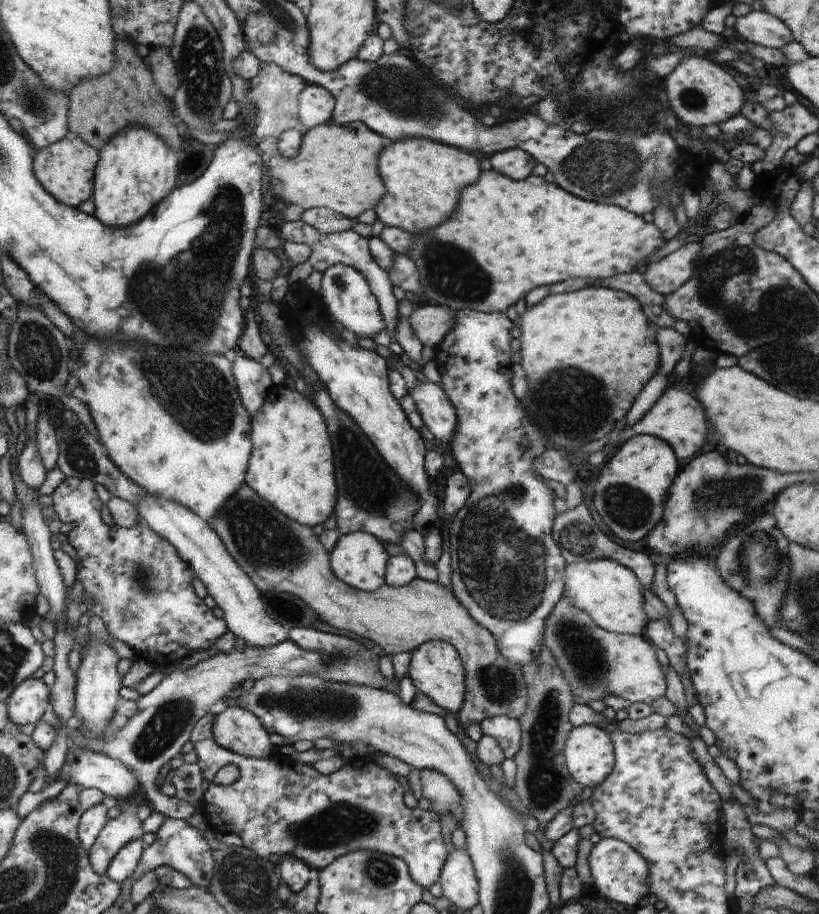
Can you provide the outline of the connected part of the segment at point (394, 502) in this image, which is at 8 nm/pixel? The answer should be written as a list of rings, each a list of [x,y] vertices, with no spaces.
[[[323,386],[318,388],[315,406],[320,410],[328,428],[328,436],[334,450],[334,472],[337,488],[336,520],[342,535],[356,531],[364,531],[374,535],[384,544],[400,544],[402,535],[414,530],[414,517],[423,504],[421,496],[418,500],[414,492],[404,486],[404,482],[388,468],[388,464],[365,432],[354,420],[342,412]]]

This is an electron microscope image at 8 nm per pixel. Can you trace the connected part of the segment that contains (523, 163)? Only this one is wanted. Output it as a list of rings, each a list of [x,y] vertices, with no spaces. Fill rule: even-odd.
[[[508,149],[497,152],[490,158],[492,160],[492,168],[504,176],[510,176],[514,180],[524,180],[530,176],[532,168],[537,163],[530,154],[516,149]]]

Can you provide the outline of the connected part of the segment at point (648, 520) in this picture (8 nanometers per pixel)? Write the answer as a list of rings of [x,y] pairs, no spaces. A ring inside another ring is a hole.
[[[634,435],[625,440],[610,455],[594,485],[594,508],[604,524],[622,540],[638,542],[650,534],[660,522],[674,482],[682,463],[662,438],[652,435]]]

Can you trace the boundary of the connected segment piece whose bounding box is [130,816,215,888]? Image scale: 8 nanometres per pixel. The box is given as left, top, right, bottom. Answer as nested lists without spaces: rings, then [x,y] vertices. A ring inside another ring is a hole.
[[[166,818],[161,822],[158,832],[156,832],[156,840],[152,845],[143,850],[140,862],[136,866],[136,870],[130,875],[130,884],[138,882],[140,876],[144,876],[147,870],[155,870],[158,866],[172,866],[186,875],[186,878],[192,882],[194,886],[200,888],[209,888],[214,870],[214,858],[212,858],[210,846],[207,839],[204,838],[202,832],[186,820],[178,820],[178,818]]]

